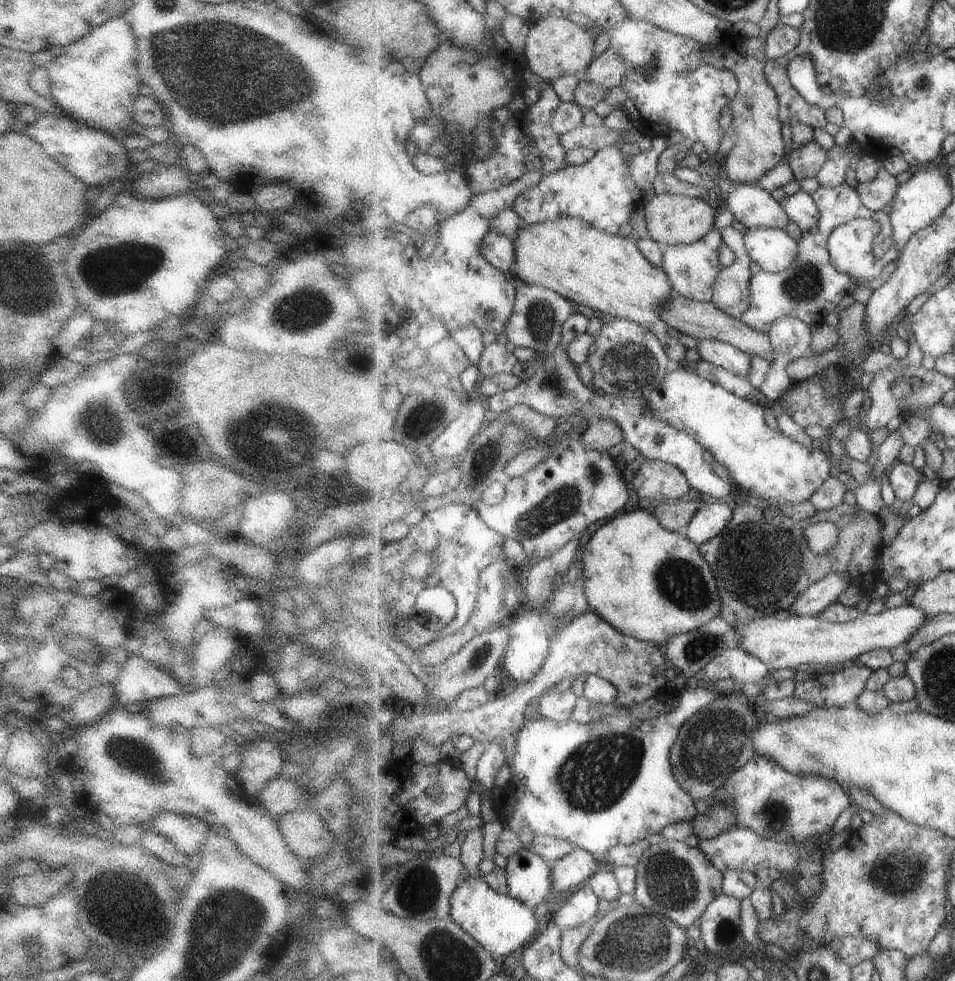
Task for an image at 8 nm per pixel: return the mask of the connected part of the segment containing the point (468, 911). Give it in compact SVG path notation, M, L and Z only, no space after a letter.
M465 875L451 897L451 904L450 917L498 959L521 946L527 947L539 928L539 919L529 905L508 893L497 892L483 876Z

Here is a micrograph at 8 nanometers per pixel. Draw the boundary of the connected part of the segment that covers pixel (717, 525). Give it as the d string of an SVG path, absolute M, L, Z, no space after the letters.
M707 499L682 533L698 545L707 543L728 527L733 515L734 509L729 504Z

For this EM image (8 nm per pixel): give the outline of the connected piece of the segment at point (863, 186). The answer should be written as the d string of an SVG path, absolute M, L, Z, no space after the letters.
M884 166L878 170L871 182L858 183L861 200L867 208L883 211L894 200L899 182Z

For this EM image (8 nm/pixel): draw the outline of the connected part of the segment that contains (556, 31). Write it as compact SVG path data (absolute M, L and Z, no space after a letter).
M548 16L538 20L530 28L522 56L529 69L543 78L546 82L553 82L563 75L574 75L585 71L595 58L595 37L591 28L583 27L573 22L569 17Z

